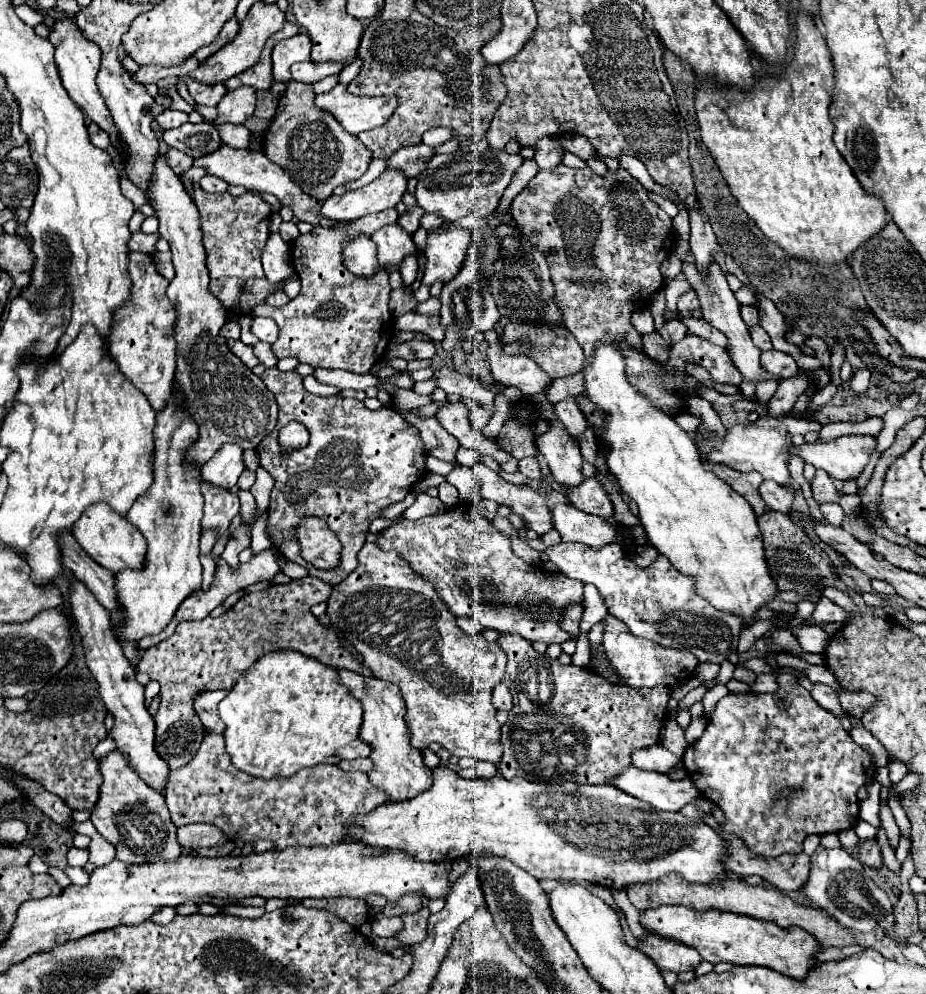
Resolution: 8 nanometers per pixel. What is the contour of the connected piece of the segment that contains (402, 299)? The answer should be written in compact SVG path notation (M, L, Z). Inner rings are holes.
M392 290L390 292L390 312L394 316L400 316L404 312L414 312L416 310L416 298L412 294L406 294L404 290Z

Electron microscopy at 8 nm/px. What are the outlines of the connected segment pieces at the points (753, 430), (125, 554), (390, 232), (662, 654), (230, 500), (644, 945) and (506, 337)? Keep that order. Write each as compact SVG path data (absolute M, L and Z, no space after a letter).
M768 416L758 418L754 424L748 426L734 426L734 430L728 432L728 440L716 450L708 454L708 460L714 464L728 464L730 468L738 468L740 472L760 472L764 478L770 478L782 486L790 484L790 470L788 470L788 458L792 448L792 436L812 432L812 422L804 418L786 416L784 420L770 420Z
M94 504L92 508L88 508L88 512L80 516L80 520L76 522L72 534L92 560L98 562L108 572L112 572L114 576L120 574L122 570L142 570L146 564L148 552L146 538L140 534L136 526L132 526L126 518L112 512L106 504Z
M398 224L380 228L374 232L372 240L378 246L378 262L386 268L400 270L406 256L416 256L416 244L412 242L412 236Z
M608 614L602 620L602 624L604 624L606 658L622 684L632 686L632 688L642 688L642 686L652 688L656 684L674 686L674 684L680 684L680 682L686 682L692 678L692 672L694 672L698 660L690 652L668 650L668 648L660 648L660 644L656 644L652 640L640 640L640 638L632 636L632 632L628 632L628 628L624 628L624 624L620 624L620 620L616 620L616 616L612 616L612 614Z
M200 484L200 492L204 496L202 532L214 530L216 540L222 540L230 528L232 518L240 510L240 498L238 494L232 494L228 488L214 484Z
M648 934L644 940L640 940L638 950L652 958L660 970L670 970L674 974L694 970L702 962L702 956L694 948L684 948L684 944L672 944L672 940L656 940L656 936Z
M506 324L504 332L500 336L504 344L512 342L524 342L528 344L528 358L536 360L538 366L542 366L544 372L548 372L550 378L566 378L580 372L584 362L584 352L576 338L568 332L564 324Z

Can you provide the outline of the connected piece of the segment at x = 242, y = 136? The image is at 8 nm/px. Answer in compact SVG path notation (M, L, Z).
M222 124L220 128L220 138L226 146L234 148L248 148L250 146L250 130L246 126L236 126L236 124Z

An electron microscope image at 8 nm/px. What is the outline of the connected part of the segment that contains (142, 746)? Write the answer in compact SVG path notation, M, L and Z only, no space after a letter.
M80 582L72 586L70 600L72 600L74 618L78 622L78 630L84 640L88 668L100 684L100 696L102 696L106 708L114 716L114 726L110 730L110 736L116 742L116 750L128 758L128 764L134 768L134 772L144 776L144 782L150 788L154 788L156 792L164 792L166 784L168 784L170 768L168 768L168 762L164 762L158 756L158 752L154 750L156 724L144 704L144 686L140 686L134 680L136 670L132 668L132 664L128 664L128 658L124 656L116 636L112 636L112 632L108 632L110 614L104 606L100 606L96 602L96 598Z

